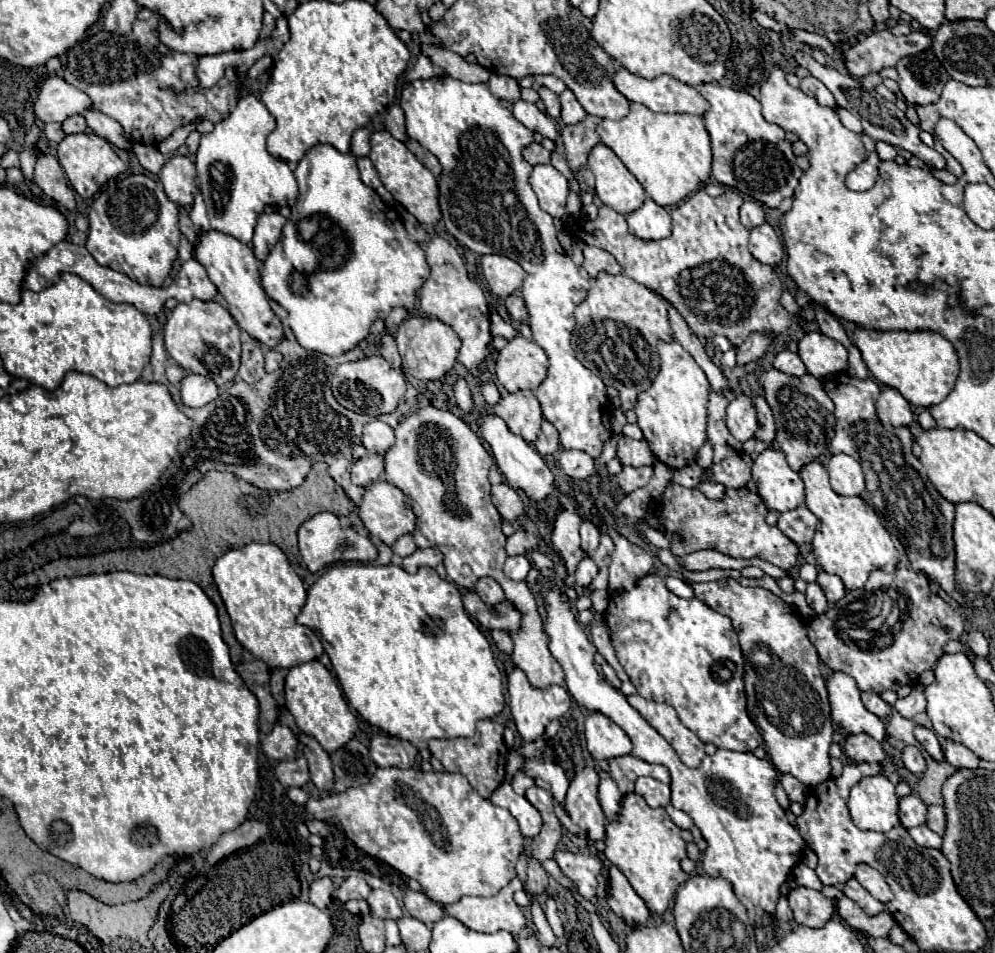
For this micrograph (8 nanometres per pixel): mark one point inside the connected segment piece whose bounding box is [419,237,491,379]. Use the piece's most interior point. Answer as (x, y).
(448, 295)

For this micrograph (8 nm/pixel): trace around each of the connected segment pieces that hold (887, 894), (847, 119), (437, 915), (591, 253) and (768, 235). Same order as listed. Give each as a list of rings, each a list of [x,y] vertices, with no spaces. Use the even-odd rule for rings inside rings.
[[[865,863],[857,865],[857,869],[855,869],[855,879],[857,879],[875,899],[879,899],[881,903],[889,903],[889,901],[893,899],[893,893],[891,893],[891,889],[889,889],[889,885],[885,883],[885,879],[883,879],[873,867],[869,867],[869,865],[865,865]]]
[[[839,107],[839,109],[837,109],[837,115],[839,115],[841,123],[843,123],[847,129],[851,129],[851,131],[855,131],[855,133],[861,133],[861,131],[863,131],[863,127],[861,127],[861,121],[859,121],[855,115],[851,115],[847,109]]]
[[[407,891],[403,903],[405,903],[407,911],[409,911],[415,919],[423,921],[425,925],[433,925],[433,923],[437,923],[437,921],[445,915],[443,907],[437,905],[437,903],[433,903],[433,901],[431,901],[425,893],[421,893],[421,891]]]
[[[585,247],[585,251],[583,251],[583,255],[585,255],[585,261],[583,261],[583,267],[585,267],[585,271],[589,273],[589,277],[597,277],[601,271],[605,271],[605,273],[613,273],[613,275],[617,275],[617,273],[621,273],[623,269],[621,269],[621,265],[617,263],[617,259],[611,255],[611,253],[607,253],[607,251],[603,251],[603,249],[599,249],[599,247]]]
[[[763,223],[751,231],[749,251],[761,263],[777,265],[783,259],[783,241],[769,223]]]

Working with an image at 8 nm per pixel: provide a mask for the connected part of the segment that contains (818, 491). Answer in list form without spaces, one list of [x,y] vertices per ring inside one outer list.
[[[813,461],[799,471],[805,483],[807,509],[819,519],[819,529],[811,541],[817,563],[823,571],[839,575],[847,589],[861,589],[871,571],[893,571],[899,563],[899,553],[891,541],[891,535],[881,525],[875,509],[861,497],[841,497],[829,485],[827,469]]]

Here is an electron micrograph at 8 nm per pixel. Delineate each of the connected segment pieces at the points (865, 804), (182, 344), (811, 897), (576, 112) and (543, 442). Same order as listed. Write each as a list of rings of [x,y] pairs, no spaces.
[[[883,775],[863,777],[849,795],[849,813],[859,829],[889,831],[899,825],[899,807],[893,783]]]
[[[193,299],[191,303],[179,303],[163,327],[163,337],[169,357],[175,359],[185,371],[209,375],[219,387],[237,377],[241,357],[241,329],[219,301]]]
[[[809,887],[791,889],[787,901],[795,915],[795,921],[807,927],[823,927],[835,911],[835,903],[831,899],[827,899],[821,891]]]
[[[565,89],[559,95],[559,99],[561,99],[561,121],[565,125],[575,125],[587,117],[585,109],[579,105],[579,101],[575,99],[575,95],[569,89]]]
[[[543,421],[543,427],[541,427],[541,435],[537,437],[537,441],[533,443],[537,453],[539,455],[555,455],[559,451],[559,433],[557,429],[549,423],[549,421]]]

